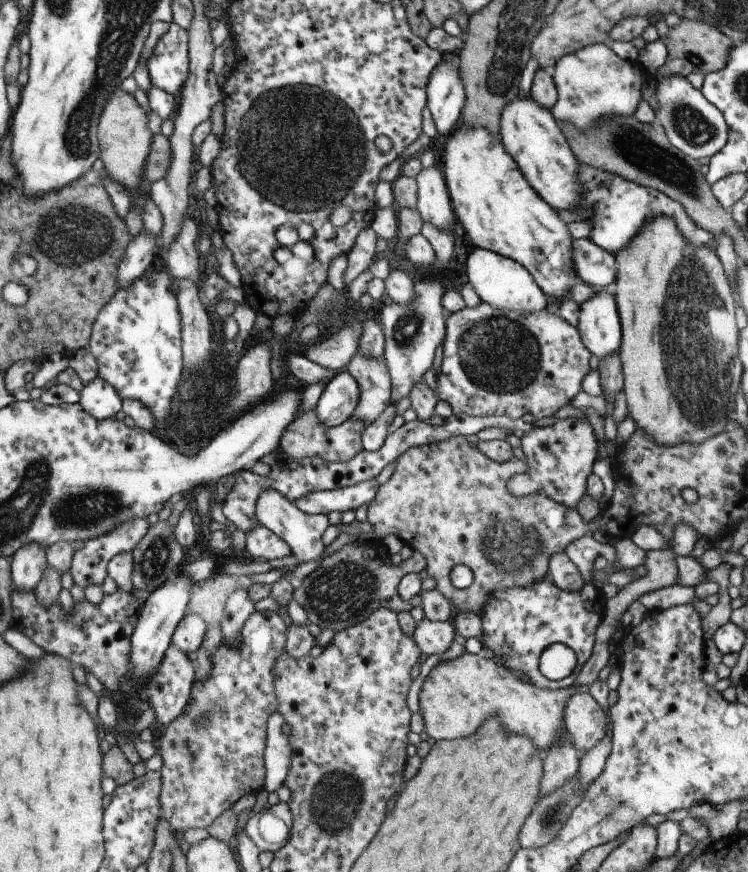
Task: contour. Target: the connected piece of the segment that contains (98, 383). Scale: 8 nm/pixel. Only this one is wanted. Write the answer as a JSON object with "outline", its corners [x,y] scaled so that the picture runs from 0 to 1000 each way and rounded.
{"outline":[[[132,431],[124,433],[104,452],[103,463],[127,482],[148,479],[162,469],[163,459],[154,444]]]}

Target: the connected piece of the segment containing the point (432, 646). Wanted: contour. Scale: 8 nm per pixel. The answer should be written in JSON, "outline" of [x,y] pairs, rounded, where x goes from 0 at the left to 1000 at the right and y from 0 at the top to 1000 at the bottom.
{"outline":[[[566,709],[556,716],[551,734],[560,743],[561,749],[571,753],[578,750],[590,751],[599,745],[610,728],[602,712],[576,713],[576,711]]]}

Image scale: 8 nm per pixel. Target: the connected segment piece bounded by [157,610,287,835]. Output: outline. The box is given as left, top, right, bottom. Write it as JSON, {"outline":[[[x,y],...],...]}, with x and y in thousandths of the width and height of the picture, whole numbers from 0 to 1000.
{"outline":[[[346,700],[333,704],[314,743],[294,736],[290,745],[278,752],[282,759],[279,775],[259,782],[253,805],[241,822],[234,823],[210,849],[215,867],[213,927],[214,937],[223,943],[229,956],[246,956],[251,952],[273,952],[322,913],[344,909],[353,903],[352,865],[356,851],[357,823],[369,817],[370,803],[365,796],[365,759],[378,748],[382,736],[381,713],[370,702]]]}

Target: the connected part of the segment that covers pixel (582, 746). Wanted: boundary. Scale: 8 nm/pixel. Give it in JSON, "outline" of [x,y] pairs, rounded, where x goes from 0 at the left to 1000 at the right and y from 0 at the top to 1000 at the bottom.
{"outline":[[[767,795],[758,803],[753,831],[774,869],[809,844],[809,830],[809,817],[786,795]]]}

